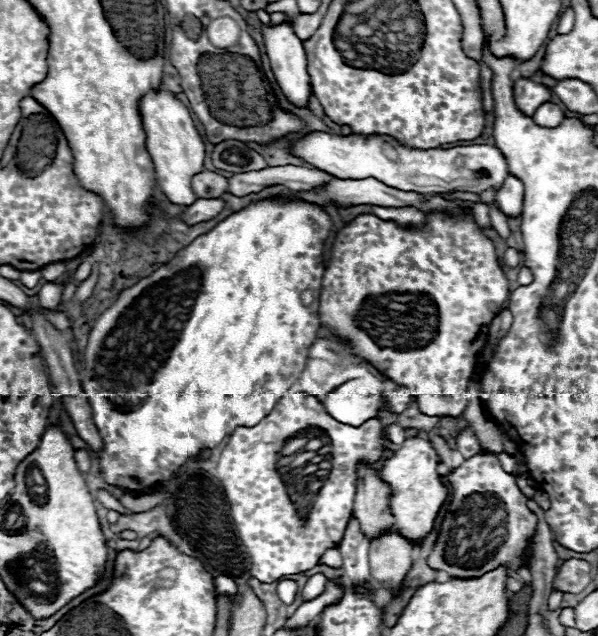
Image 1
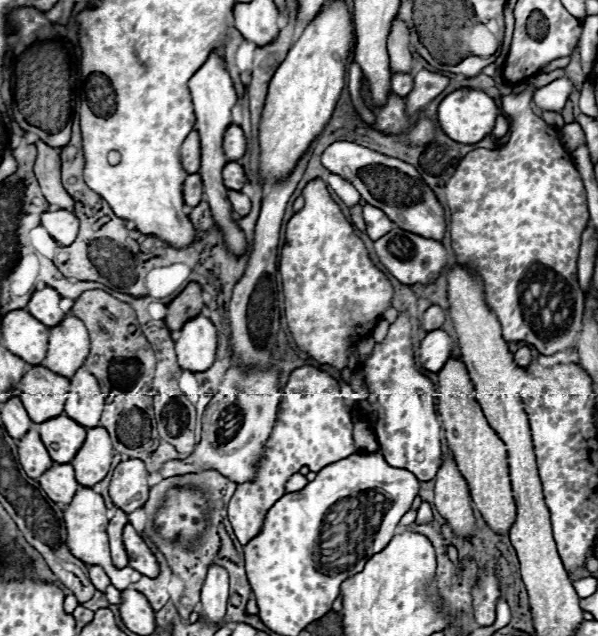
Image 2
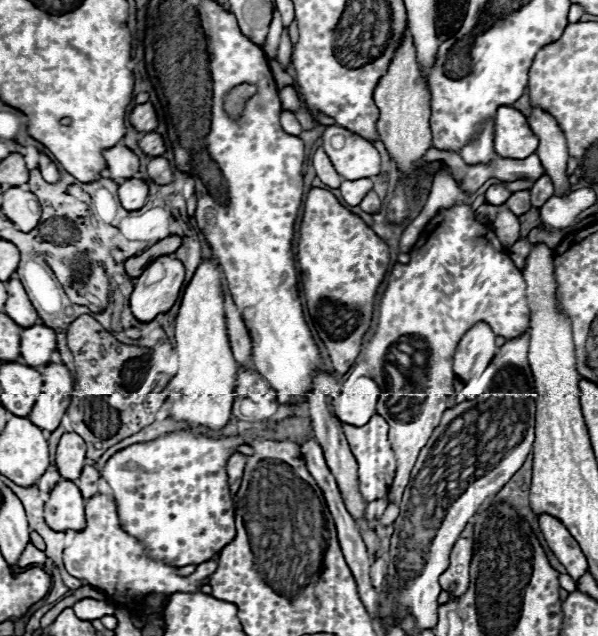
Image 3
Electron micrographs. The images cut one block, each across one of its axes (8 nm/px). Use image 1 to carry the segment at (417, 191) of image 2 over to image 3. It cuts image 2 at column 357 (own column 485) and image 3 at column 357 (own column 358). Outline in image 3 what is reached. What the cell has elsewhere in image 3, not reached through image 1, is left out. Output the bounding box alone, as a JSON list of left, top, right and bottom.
[322,126,380,180]

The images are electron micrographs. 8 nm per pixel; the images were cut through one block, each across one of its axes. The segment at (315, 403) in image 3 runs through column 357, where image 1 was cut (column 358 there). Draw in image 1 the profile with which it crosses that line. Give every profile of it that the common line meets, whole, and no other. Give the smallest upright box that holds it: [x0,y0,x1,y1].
[354,464,394,538]

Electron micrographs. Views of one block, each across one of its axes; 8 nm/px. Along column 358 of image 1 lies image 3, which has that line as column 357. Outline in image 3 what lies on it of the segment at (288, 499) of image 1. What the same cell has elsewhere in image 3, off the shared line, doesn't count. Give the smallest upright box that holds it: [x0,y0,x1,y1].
[344,416,396,502]

